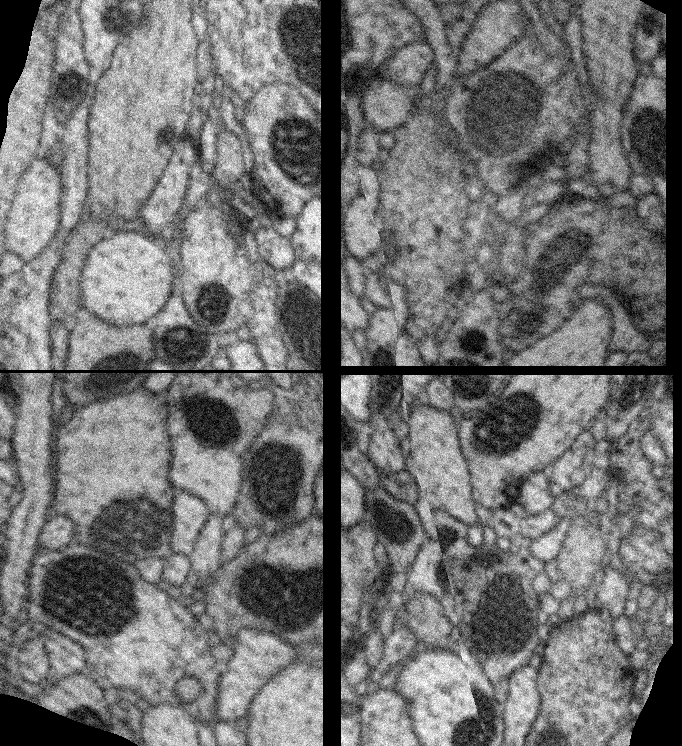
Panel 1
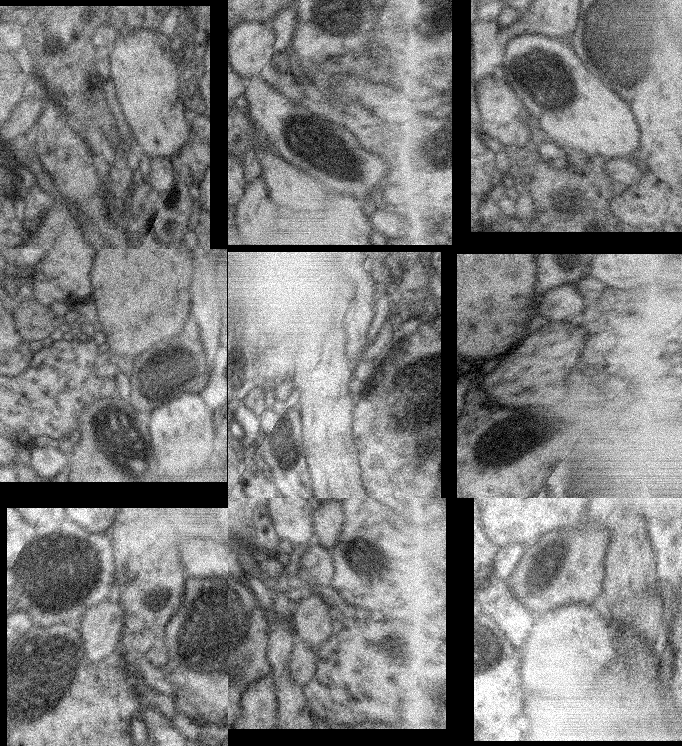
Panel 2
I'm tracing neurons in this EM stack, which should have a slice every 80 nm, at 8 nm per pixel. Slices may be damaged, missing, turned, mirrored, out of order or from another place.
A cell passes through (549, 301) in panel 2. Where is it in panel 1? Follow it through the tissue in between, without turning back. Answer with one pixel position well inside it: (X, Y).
(231, 741)

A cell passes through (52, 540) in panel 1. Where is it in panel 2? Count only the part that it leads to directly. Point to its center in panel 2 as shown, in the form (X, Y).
(101, 627)

